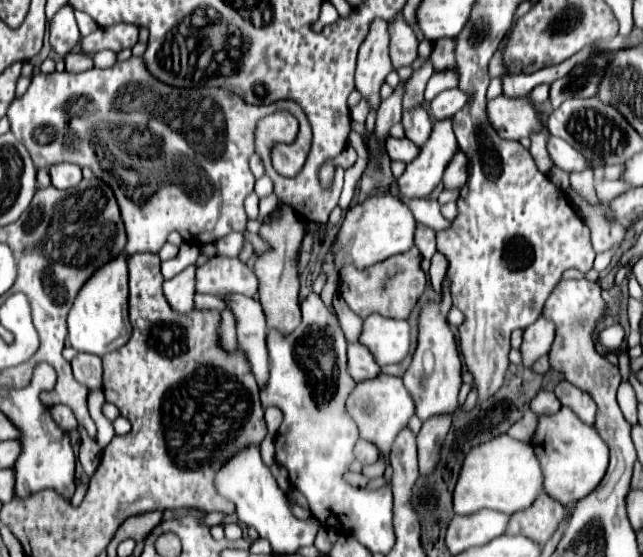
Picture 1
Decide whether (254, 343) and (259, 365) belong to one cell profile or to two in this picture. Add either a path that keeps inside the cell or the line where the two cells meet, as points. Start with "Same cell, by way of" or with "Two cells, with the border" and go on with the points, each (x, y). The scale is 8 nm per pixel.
Same cell, by way of (257, 354)

